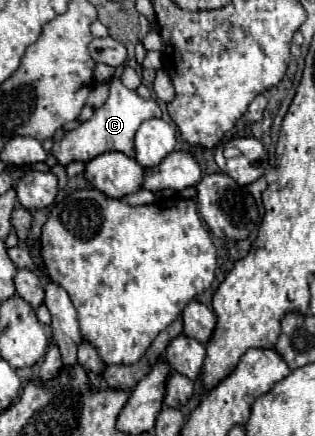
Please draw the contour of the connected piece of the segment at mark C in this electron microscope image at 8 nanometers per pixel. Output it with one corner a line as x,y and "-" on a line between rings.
113,77
109,81
107,101
99,109
95,109
89,121
83,121
79,127
67,131
61,141
53,143
53,155
63,167
67,167
73,161
87,163
93,157
109,153
109,151
119,151
119,153
125,153
127,157
135,157
135,147
133,147
135,131
145,119
153,119
153,117
161,117
159,103
155,99
139,97
135,91
129,91
117,77

